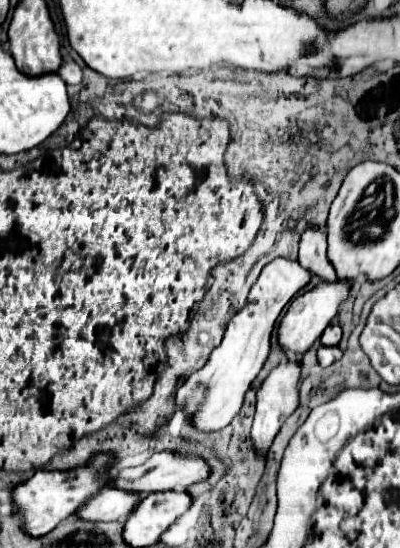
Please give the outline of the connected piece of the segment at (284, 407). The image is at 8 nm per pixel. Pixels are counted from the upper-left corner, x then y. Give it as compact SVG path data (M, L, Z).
M285 362L285 364L279 364L257 390L257 414L251 428L251 442L259 456L265 456L269 452L269 446L279 434L283 422L295 412L299 404L299 378L301 378L299 362Z

